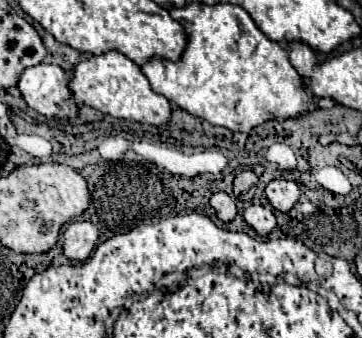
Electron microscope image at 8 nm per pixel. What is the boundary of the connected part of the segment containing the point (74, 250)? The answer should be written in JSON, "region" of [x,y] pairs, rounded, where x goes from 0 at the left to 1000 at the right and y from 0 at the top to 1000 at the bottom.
{"region":[[[202,651],[174,686],[174,751],[196,769],[240,769],[268,728],[273,680],[240,651]]]}

